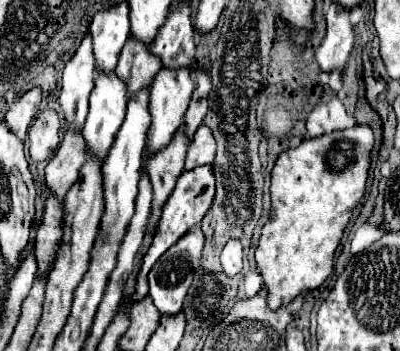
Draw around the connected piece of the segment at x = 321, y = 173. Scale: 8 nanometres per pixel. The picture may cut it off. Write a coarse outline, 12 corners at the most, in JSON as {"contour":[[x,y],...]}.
{"contour":[[369,126],[271,170],[255,260],[269,308],[319,288],[365,196]]}

